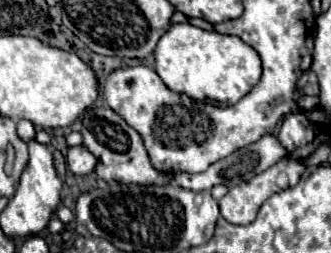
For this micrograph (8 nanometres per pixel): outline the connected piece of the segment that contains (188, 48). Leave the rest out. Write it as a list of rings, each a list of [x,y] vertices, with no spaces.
[[[189,23],[171,25],[155,49],[155,71],[175,93],[185,93],[195,101],[213,101],[221,107],[235,105],[261,79],[261,59],[257,51],[239,37],[203,31]]]

